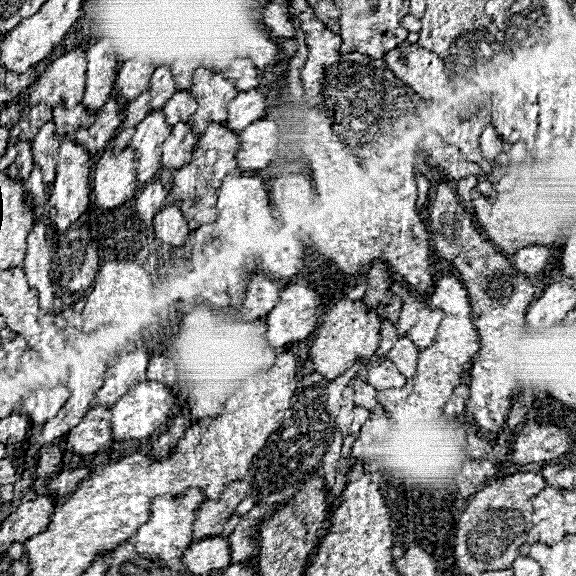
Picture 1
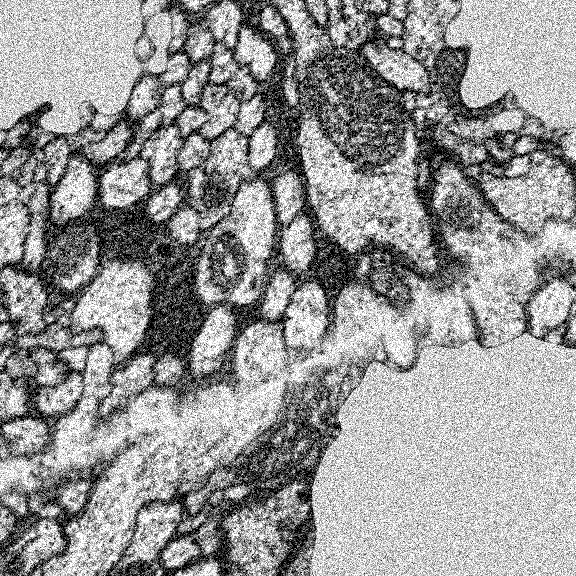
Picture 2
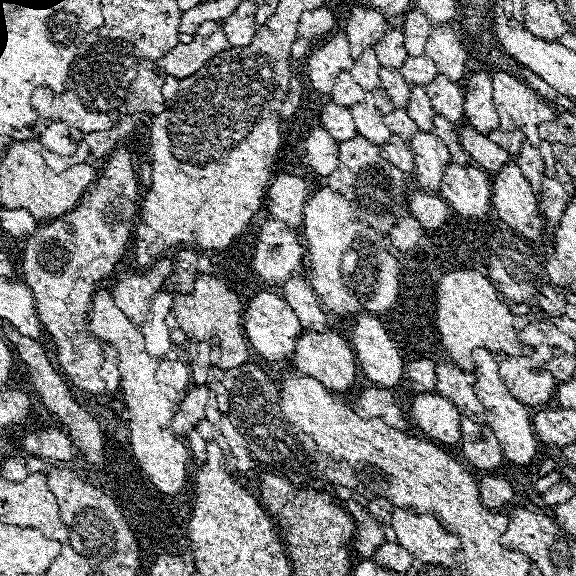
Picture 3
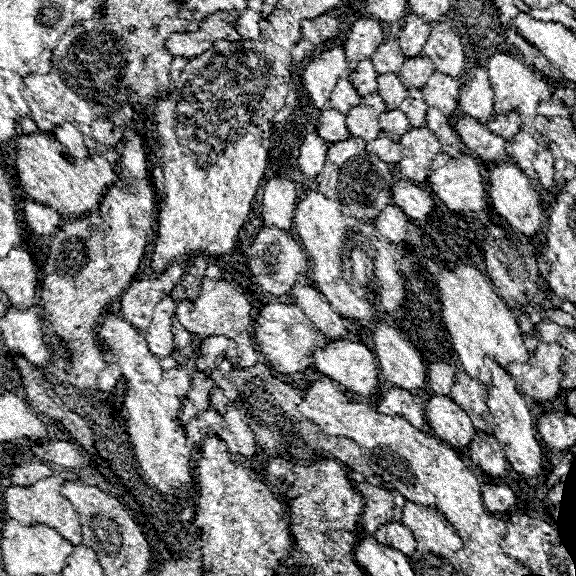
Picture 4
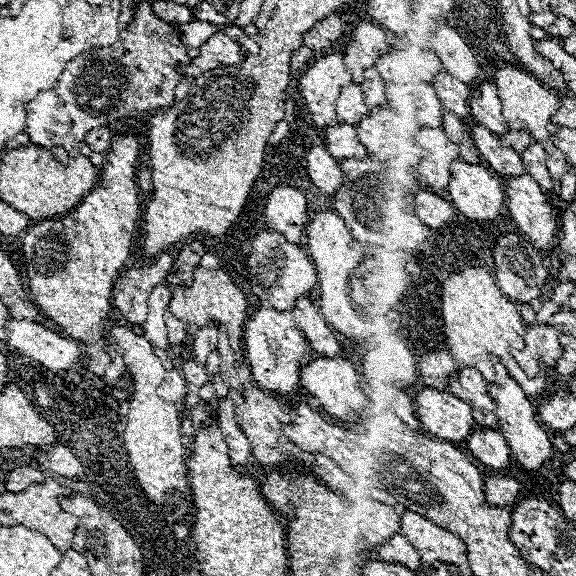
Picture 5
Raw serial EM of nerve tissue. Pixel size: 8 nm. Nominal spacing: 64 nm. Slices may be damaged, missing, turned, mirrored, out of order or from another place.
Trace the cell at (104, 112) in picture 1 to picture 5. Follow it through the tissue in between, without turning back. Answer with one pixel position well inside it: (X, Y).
(508, 162)

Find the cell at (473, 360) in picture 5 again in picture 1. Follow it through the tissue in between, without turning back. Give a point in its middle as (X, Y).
(121, 294)

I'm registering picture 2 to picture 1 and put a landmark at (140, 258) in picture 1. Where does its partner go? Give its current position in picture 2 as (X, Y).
(149, 252)

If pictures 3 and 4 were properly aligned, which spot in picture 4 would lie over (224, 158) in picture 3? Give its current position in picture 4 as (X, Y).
(226, 165)

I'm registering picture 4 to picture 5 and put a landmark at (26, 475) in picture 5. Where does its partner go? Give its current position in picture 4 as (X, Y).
(34, 470)

